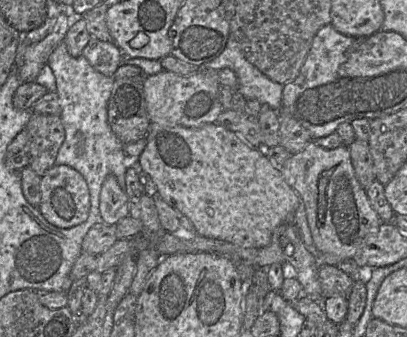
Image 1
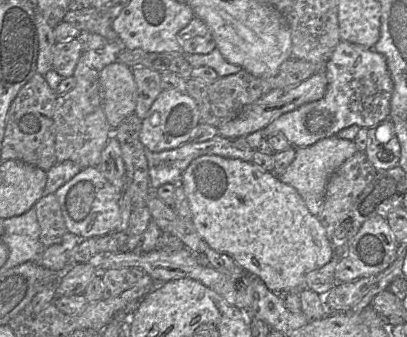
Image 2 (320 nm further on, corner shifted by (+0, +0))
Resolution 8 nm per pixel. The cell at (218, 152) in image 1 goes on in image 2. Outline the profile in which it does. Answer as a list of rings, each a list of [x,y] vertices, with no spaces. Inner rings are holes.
[[[204,155],[186,168],[180,185],[189,201],[192,222],[199,236],[210,248],[229,255],[244,270],[258,276],[274,293],[303,289],[306,274],[323,267],[334,256],[318,218],[309,212],[297,190],[280,181],[274,172],[241,159]]]

